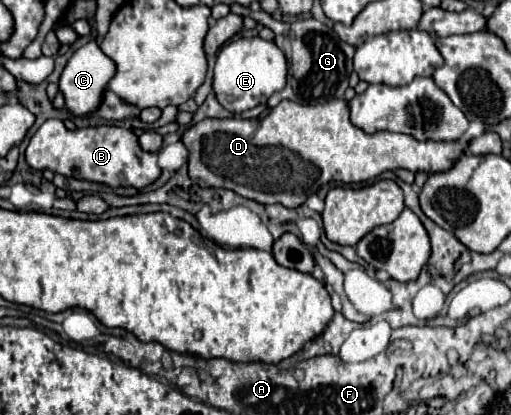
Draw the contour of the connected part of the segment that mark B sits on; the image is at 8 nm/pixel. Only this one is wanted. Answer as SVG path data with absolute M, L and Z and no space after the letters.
M49 119L39 127L39 131L29 141L25 159L33 169L39 171L51 169L53 173L61 173L65 177L99 181L109 185L111 189L115 187L143 189L161 175L161 169L157 165L157 153L143 151L139 147L137 135L131 129L115 125L99 125L69 131L63 125L63 121Z

